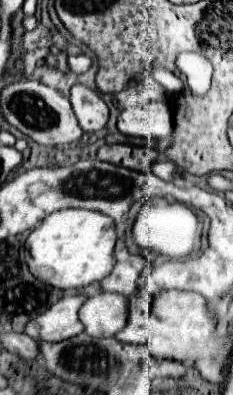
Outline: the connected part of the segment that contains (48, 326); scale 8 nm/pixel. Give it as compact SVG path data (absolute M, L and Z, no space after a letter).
M66 295L56 305L52 305L46 313L32 319L24 333L36 341L64 341L76 337L84 331L80 325L80 305L84 305L86 295Z

